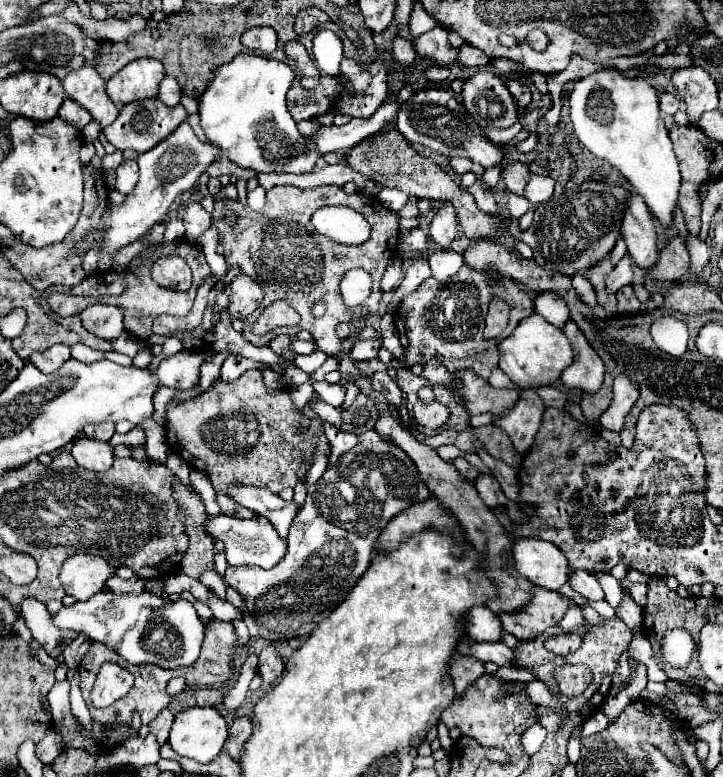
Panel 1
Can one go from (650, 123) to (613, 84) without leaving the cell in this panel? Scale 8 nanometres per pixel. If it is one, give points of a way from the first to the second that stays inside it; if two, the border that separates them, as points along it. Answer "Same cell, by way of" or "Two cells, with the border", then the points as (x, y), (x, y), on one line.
Same cell, by way of (625, 110)

